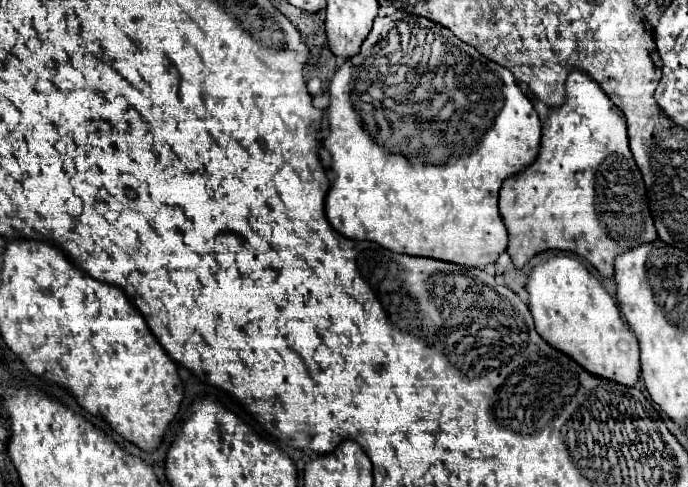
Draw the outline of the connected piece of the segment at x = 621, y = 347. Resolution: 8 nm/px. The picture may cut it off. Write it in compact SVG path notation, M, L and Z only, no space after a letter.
M552 255L534 267L526 289L530 293L530 311L536 331L548 345L572 357L594 377L634 387L640 377L638 339L624 323L616 301L578 259L568 255Z

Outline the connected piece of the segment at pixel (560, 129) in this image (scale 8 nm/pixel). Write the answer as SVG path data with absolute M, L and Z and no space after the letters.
M572 71L568 75L566 103L560 109L550 109L550 117L542 129L538 161L502 185L500 217L510 237L508 255L518 269L522 269L538 253L572 251L590 261L602 277L612 279L614 259L622 255L622 251L632 249L634 245L644 245L644 241L658 239L646 199L646 187L628 149L624 115L586 73Z

